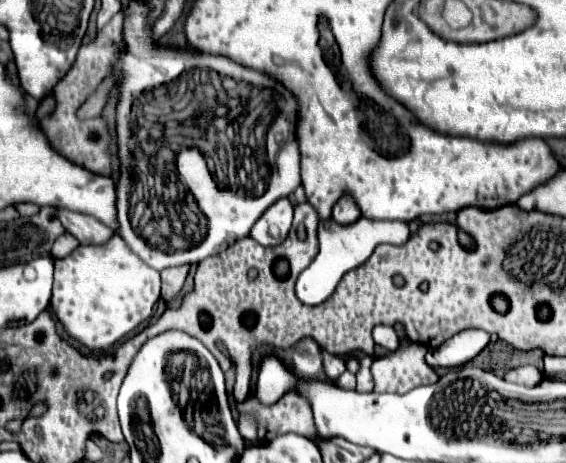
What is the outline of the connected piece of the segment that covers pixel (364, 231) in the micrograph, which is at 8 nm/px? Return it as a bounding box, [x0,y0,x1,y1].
[294,217,410,305]

